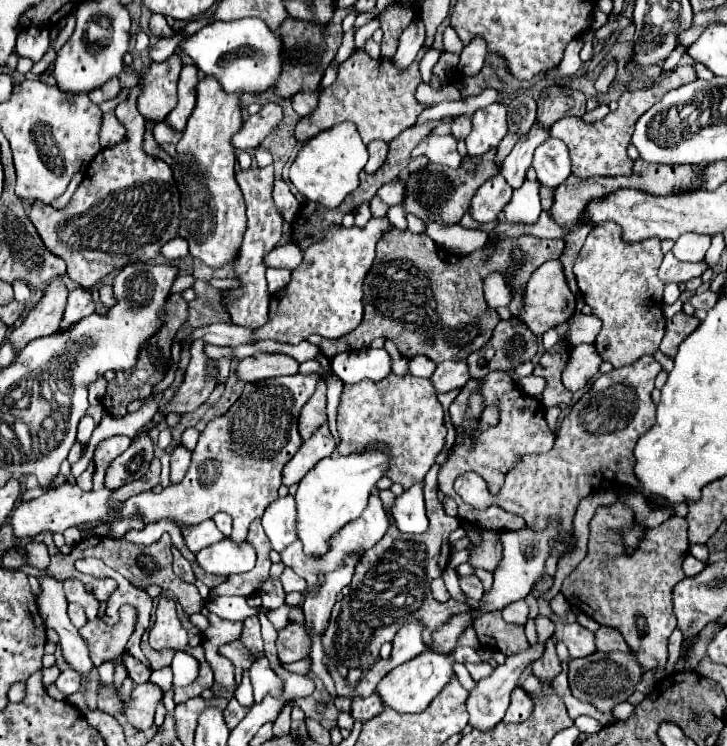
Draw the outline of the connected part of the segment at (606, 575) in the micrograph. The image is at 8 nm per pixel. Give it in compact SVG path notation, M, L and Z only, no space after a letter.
M626 488L619 494L619 498L611 506L599 506L593 520L591 520L591 536L589 536L589 550L585 560L563 580L561 594L565 600L579 608L583 614L597 620L601 626L609 626L621 632L625 638L629 650L637 654L637 660L641 662L641 670L655 670L655 680L661 680L665 676L665 664L667 664L667 638L677 626L675 612L673 612L673 588L685 578L685 572L681 568L685 556L689 554L689 542L687 542L687 520L673 516L667 522L663 522L659 528L649 528L645 538L641 540L635 554L625 554L623 544L619 540L619 528L633 524L633 510L620 499L625 493L630 493Z

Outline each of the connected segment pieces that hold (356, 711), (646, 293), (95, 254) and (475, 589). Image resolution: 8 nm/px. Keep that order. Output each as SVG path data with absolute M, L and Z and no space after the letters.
M371 694L369 698L355 698L351 716L355 722L367 722L369 718L381 714L383 710L385 710L385 706L383 706L381 698L377 694Z
M603 222L601 226L595 226L579 250L573 274L585 304L591 306L591 314L603 322L601 332L595 338L595 348L603 360L613 364L613 368L633 364L637 358L653 354L659 348L665 332L665 284L657 276L661 260L663 252L657 238L625 242L621 238L621 228L617 228L615 222Z
M141 86L129 88L127 100L121 102L115 108L117 120L127 128L127 138L113 146L103 148L91 162L85 172L83 182L75 190L69 204L61 210L51 208L43 202L33 202L33 208L29 212L29 220L33 222L39 238L43 240L43 246L49 248L51 254L57 254L67 264L67 276L75 280L81 288L91 290L95 284L101 282L109 272L121 270L127 264L133 262L149 262L153 260L161 246L177 236L179 228L179 192L173 182L171 166L163 160L157 160L153 156L147 156L141 148L141 140L145 134L145 118L141 118L137 110L137 98L141 94Z
M473 574L473 576L457 576L459 578L459 586L461 586L461 590L469 596L469 598L473 598L473 600L481 600L481 596L483 596L483 584L481 584L481 580Z

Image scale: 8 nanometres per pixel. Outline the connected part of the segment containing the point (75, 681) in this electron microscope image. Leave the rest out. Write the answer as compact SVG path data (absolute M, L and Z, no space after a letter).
M63 670L61 674L59 674L59 678L57 678L57 688L61 690L61 692L65 692L65 694L75 694L77 690L79 690L79 686L81 686L81 676L75 672L75 670Z

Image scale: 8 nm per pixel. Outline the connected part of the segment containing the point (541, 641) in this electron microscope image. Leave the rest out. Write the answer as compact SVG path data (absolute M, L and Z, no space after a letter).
M537 616L537 618L535 618L535 624L537 624L537 644L529 646L529 648L523 650L521 654L507 656L507 660L505 660L503 666L497 666L497 668L491 672L491 676L479 680L479 682L475 684L475 688L469 690L469 698L467 698L465 706L467 706L467 712L469 712L469 724L471 724L473 728L477 728L477 730L491 730L497 722L503 720L505 710L507 710L507 706L509 706L509 696L511 696L513 688L517 686L517 680L519 680L521 672L523 672L529 664L533 664L537 658L541 658L541 654L545 652L545 642L555 636L555 624L553 624L549 618Z

